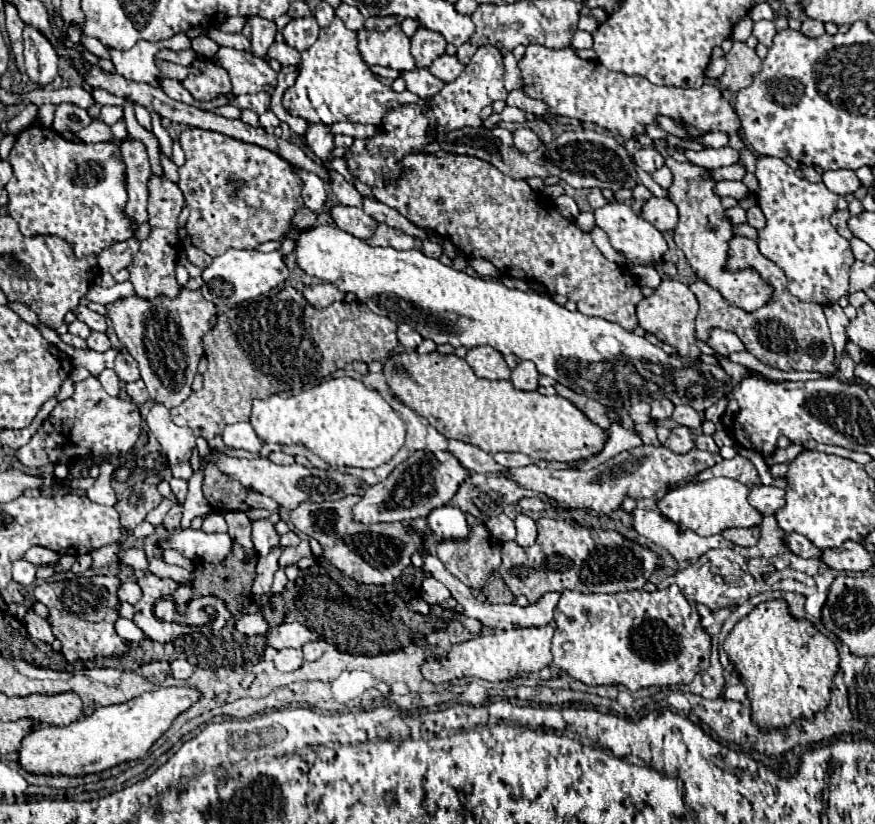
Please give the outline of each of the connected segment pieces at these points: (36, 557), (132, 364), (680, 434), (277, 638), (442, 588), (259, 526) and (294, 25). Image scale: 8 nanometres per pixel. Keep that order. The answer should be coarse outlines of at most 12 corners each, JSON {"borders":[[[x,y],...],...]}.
{"borders":[[[33,546],[25,552],[23,558],[35,566],[55,564],[59,554]],[[121,350],[115,372],[123,382],[139,380],[137,360]],[[687,426],[671,430],[665,448],[687,454],[695,448],[693,432]],[[299,622],[269,628],[267,644],[303,648],[317,634]],[[427,576],[421,596],[427,604],[439,604],[451,594],[437,578]],[[253,520],[251,538],[259,556],[279,546],[269,520]],[[313,16],[295,18],[281,30],[295,50],[307,50],[319,34]]]}

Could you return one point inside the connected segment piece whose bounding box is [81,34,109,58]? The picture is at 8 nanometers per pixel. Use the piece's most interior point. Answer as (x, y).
(93, 45)

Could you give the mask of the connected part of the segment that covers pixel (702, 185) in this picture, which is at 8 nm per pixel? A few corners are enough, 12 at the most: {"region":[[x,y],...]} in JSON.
{"region":[[667,158],[675,244],[733,306],[765,306],[757,270],[727,270],[733,222],[711,170]]}

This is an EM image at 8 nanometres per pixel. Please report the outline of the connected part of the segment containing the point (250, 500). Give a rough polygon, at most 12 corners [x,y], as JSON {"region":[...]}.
{"region":[[247,492],[245,500],[251,508],[277,512],[277,504],[261,494]]}

